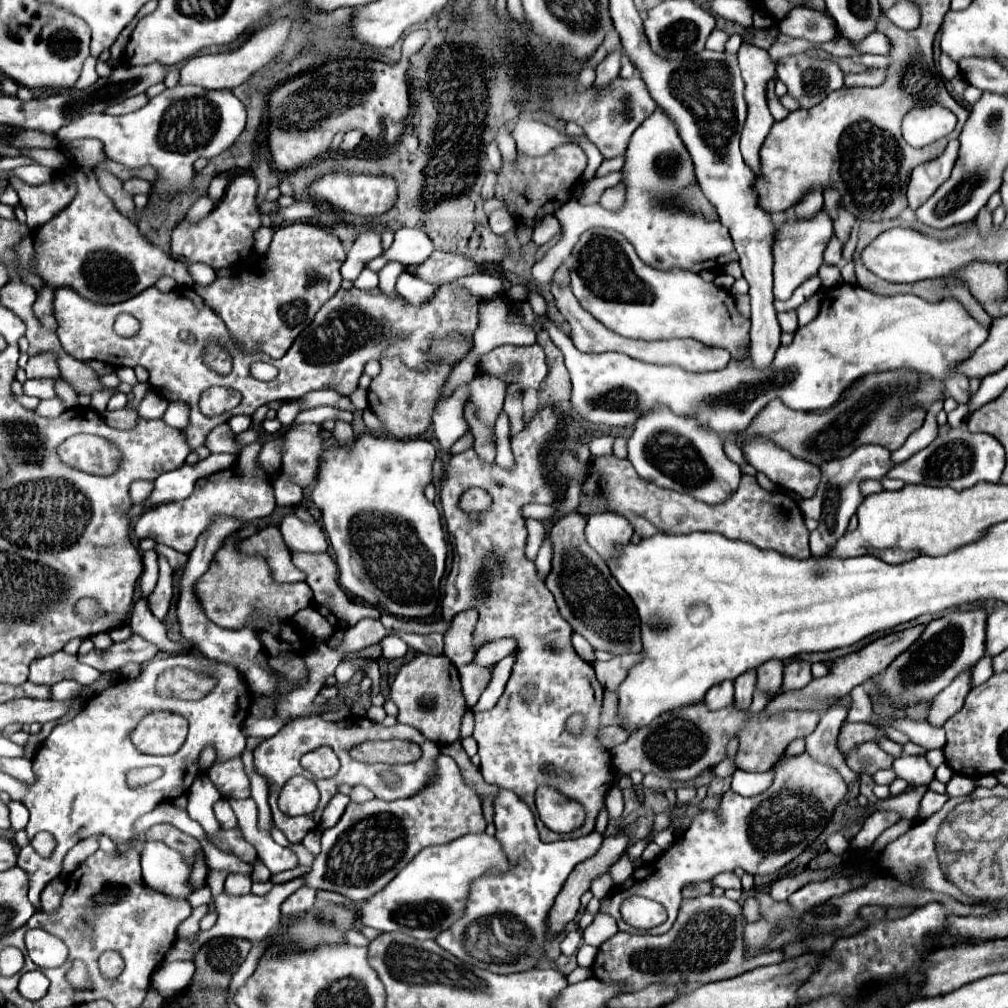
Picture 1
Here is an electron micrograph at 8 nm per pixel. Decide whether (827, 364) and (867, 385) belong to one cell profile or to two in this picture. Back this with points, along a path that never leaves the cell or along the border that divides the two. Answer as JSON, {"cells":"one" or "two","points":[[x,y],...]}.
{"cells":"two","points":[[797,410],[811,412],[830,409],[858,378],[868,374],[897,369],[912,369],[920,372]]}

